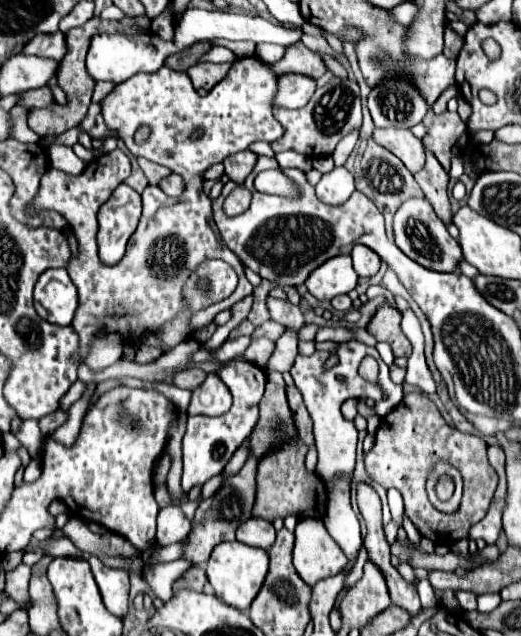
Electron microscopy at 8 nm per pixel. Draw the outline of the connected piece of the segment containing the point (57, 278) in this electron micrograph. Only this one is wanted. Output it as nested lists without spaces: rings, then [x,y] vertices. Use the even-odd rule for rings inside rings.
[[[48,269],[34,287],[34,307],[41,319],[70,325],[78,307],[78,291],[66,269]]]

